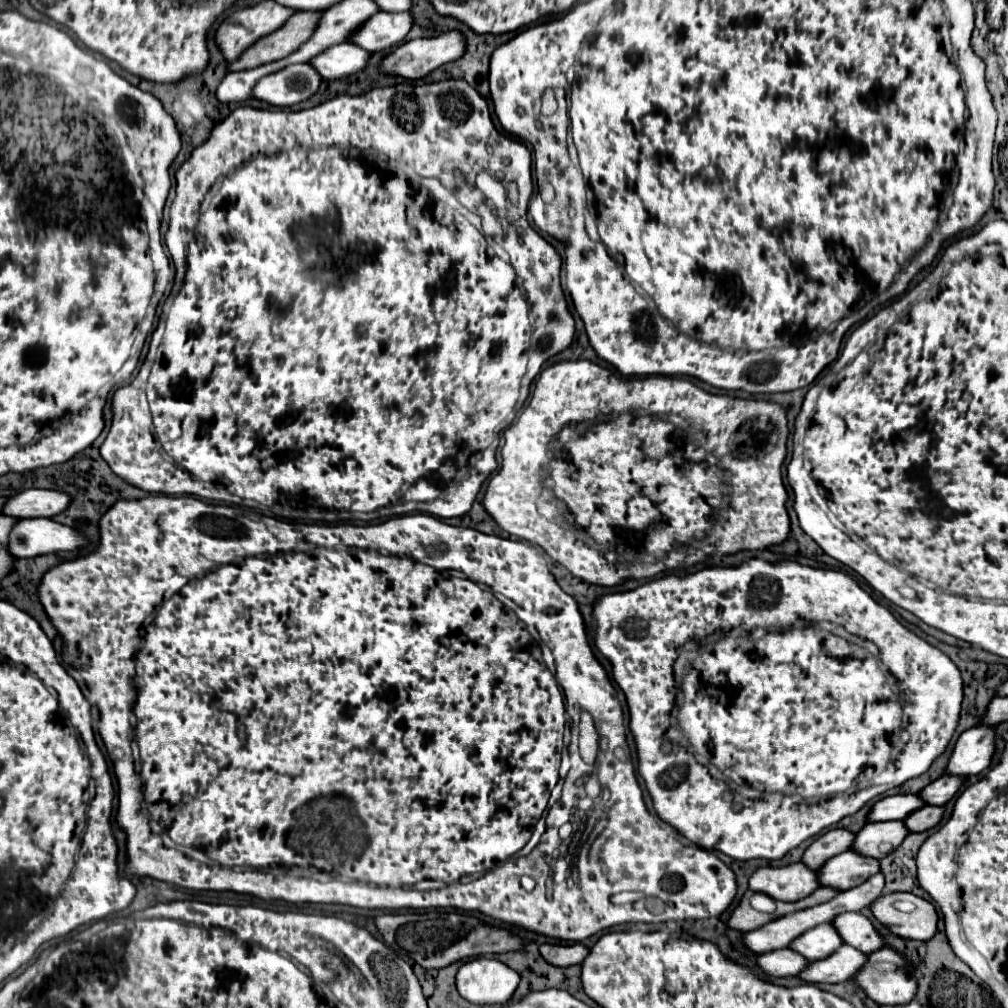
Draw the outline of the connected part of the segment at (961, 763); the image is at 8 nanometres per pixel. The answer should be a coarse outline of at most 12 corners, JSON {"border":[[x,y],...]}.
{"border":[[965,730],[945,774],[967,778],[989,768],[995,732]]}

